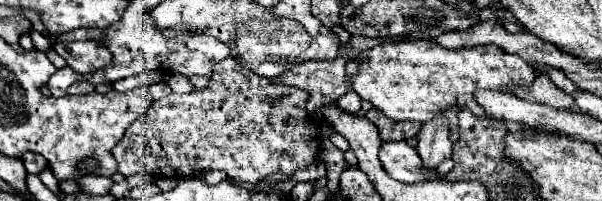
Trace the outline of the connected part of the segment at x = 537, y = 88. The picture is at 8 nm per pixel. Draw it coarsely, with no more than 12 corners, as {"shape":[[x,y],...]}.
{"shape":[[536,71],[528,89],[516,97],[556,109],[578,111],[570,95],[558,89],[546,73]]}

